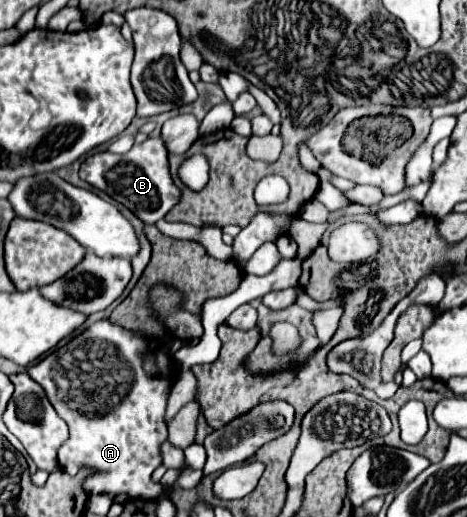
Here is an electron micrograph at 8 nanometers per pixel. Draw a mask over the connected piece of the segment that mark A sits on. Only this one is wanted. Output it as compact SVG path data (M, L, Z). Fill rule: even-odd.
M98 320L90 324L84 332L76 334L64 346L56 348L54 352L50 352L40 362L28 368L30 378L44 388L50 404L54 406L58 416L66 420L70 428L68 440L58 450L60 468L70 476L76 476L84 466L94 470L82 482L84 492L126 494L128 498L140 500L154 500L160 496L162 486L154 484L150 480L150 474L162 464L160 446L168 438L164 412L170 390L174 386L176 372L176 362L170 358L166 350L162 350L158 340L148 342L146 338L138 338L136 334L132 334L132 330L126 330L118 324L110 324L110 320ZM148 354L152 354L154 362L158 364L156 374L146 374L146 370L142 368L142 358L146 358Z

